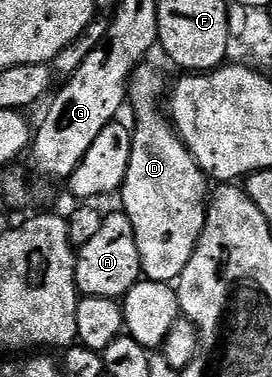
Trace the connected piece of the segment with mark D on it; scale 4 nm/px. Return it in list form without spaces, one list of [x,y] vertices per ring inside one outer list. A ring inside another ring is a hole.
[[[142,66],[133,73],[127,100],[131,108],[133,104],[137,125],[131,128],[130,165],[119,191],[120,207],[135,230],[144,279],[160,284],[176,281],[183,266],[191,262],[207,211],[207,177],[163,111],[166,96],[165,76],[159,69]]]

